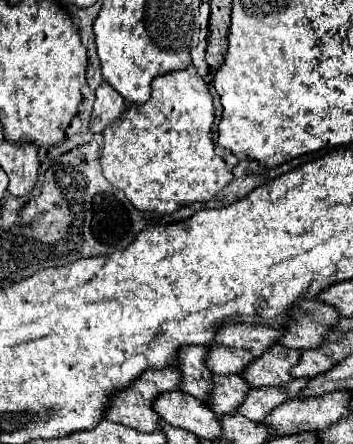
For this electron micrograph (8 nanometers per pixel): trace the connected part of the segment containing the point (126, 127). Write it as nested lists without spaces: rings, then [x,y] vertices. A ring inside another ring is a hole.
[[[193,65],[155,77],[151,99],[143,105],[129,105],[121,119],[103,131],[105,179],[121,189],[139,211],[173,213],[185,203],[213,199],[233,179],[225,159],[213,151],[213,121],[213,95]]]

